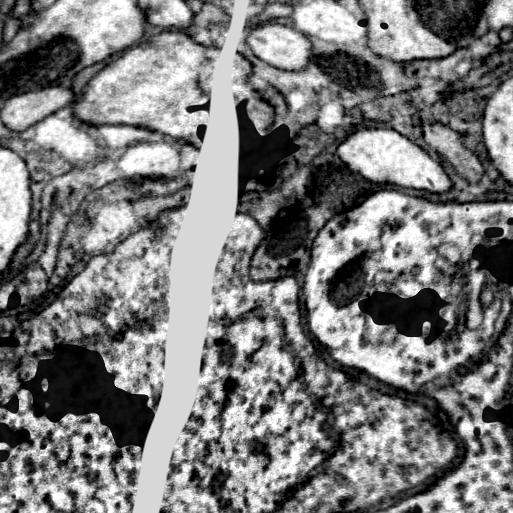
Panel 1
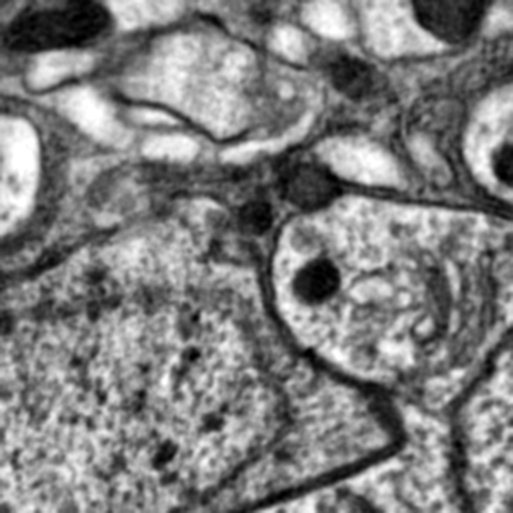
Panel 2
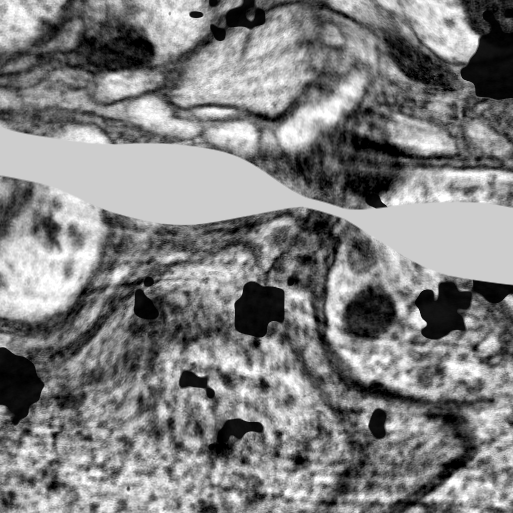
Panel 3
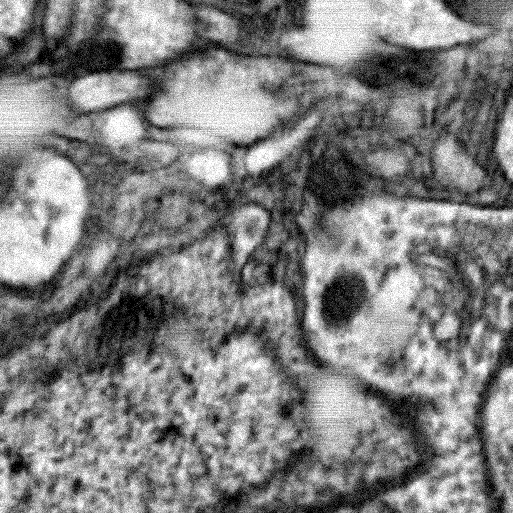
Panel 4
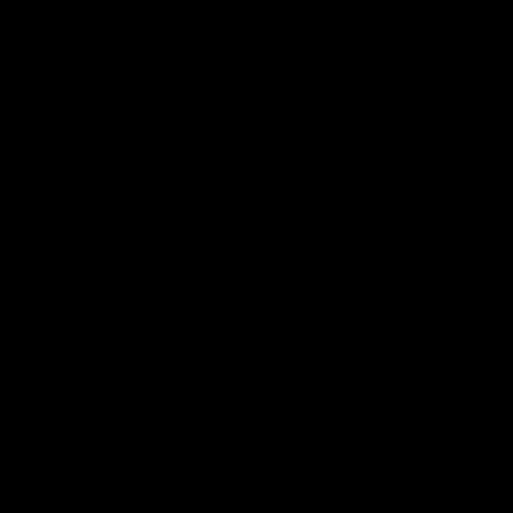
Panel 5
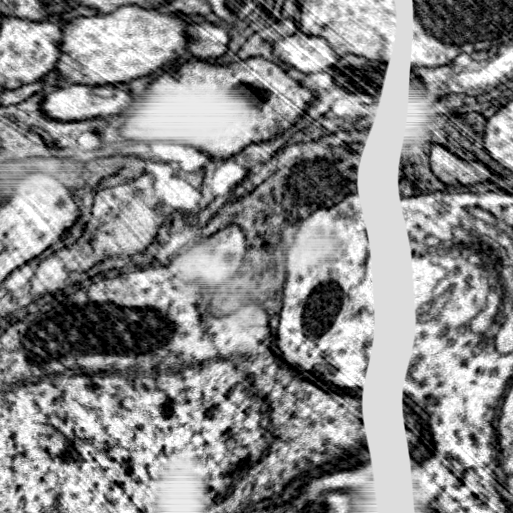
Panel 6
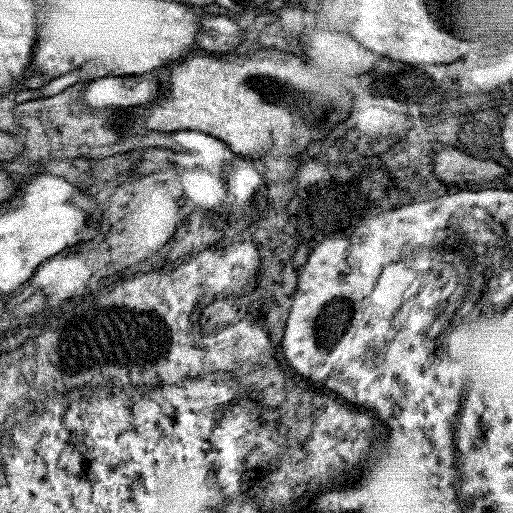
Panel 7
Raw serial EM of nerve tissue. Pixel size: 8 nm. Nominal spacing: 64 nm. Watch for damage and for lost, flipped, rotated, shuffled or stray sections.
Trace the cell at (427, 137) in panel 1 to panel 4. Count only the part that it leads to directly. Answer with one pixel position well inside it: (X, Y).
(451, 166)

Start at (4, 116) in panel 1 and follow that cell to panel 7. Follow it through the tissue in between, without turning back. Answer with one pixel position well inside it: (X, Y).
(108, 92)

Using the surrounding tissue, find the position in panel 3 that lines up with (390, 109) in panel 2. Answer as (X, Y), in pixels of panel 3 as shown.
(446, 96)

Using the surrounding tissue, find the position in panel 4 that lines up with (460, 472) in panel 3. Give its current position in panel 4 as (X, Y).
(425, 480)

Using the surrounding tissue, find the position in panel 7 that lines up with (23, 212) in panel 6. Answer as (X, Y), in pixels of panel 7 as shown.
(30, 212)

